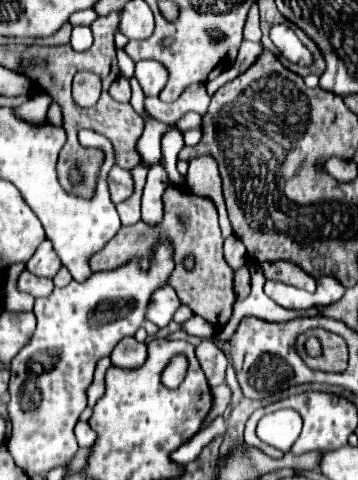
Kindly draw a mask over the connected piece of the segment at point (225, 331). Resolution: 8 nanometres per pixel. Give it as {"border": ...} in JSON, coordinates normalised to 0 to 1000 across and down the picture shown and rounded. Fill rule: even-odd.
{"border":[[[690,546],[690,554],[696,554],[696,567],[701,567],[701,613],[684,625],[656,629],[651,658],[645,658],[637,675],[606,696],[612,708],[640,708],[679,658],[718,658],[718,663],[757,667],[757,671],[791,671],[791,667],[813,667],[813,663],[830,663],[830,658],[891,658],[897,654],[891,642],[802,646],[802,642],[768,633],[735,608],[740,575],[729,567],[729,554],[723,550],[696,550],[696,546]]]}

